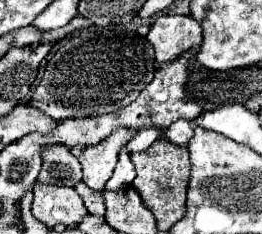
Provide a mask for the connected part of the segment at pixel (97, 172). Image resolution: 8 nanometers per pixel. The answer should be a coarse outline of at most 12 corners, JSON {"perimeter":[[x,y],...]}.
{"perimeter":[[118,127],[80,151],[82,181],[94,191],[112,177],[136,131]]}

